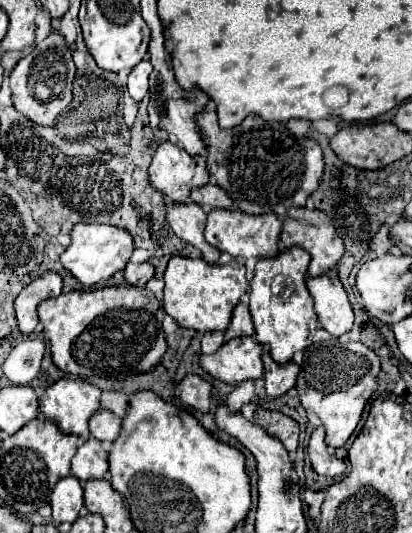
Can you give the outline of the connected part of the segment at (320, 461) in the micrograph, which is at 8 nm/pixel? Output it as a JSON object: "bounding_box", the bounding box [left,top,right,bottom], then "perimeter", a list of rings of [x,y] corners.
{"bounding_box":[308,428,346,478],"perimeter":[[[316,428],[310,436],[308,444],[308,456],[312,462],[312,468],[316,474],[328,476],[328,478],[338,478],[344,474],[346,466],[342,460],[338,460],[334,454],[330,454],[328,446],[324,444],[324,428]]]}

